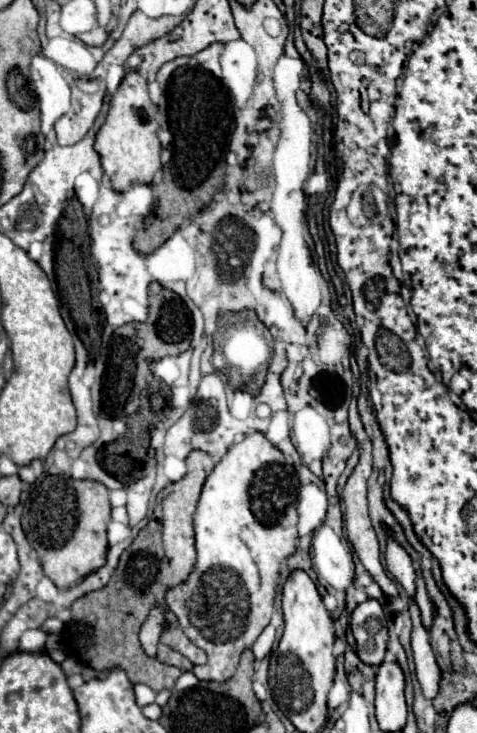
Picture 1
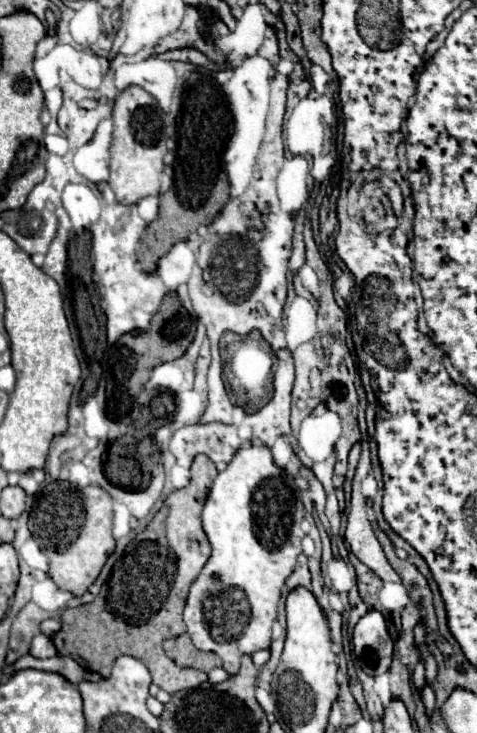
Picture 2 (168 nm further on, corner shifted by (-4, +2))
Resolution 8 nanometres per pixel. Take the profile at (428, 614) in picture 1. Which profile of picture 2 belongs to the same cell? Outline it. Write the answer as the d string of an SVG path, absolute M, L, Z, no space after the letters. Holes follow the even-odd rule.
M427 654L424 658L425 662L425 681L427 684L433 684L437 676L438 667L433 655Z

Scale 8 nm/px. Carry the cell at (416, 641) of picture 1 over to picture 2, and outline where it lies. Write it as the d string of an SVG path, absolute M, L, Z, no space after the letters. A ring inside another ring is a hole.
M425 684L425 686L423 686L421 700L423 700L423 704L427 706L427 714L431 714L433 708L435 708L435 690L431 688L431 684Z

